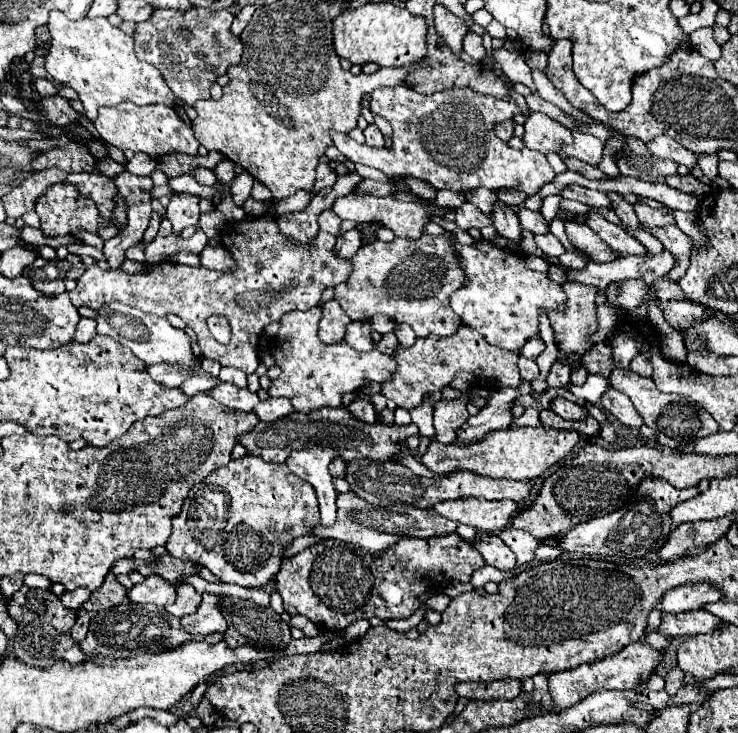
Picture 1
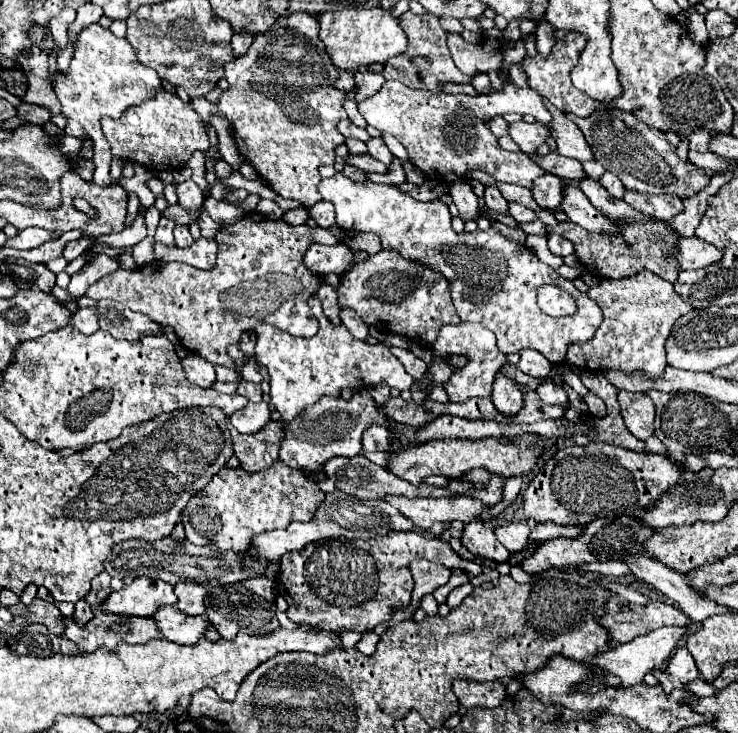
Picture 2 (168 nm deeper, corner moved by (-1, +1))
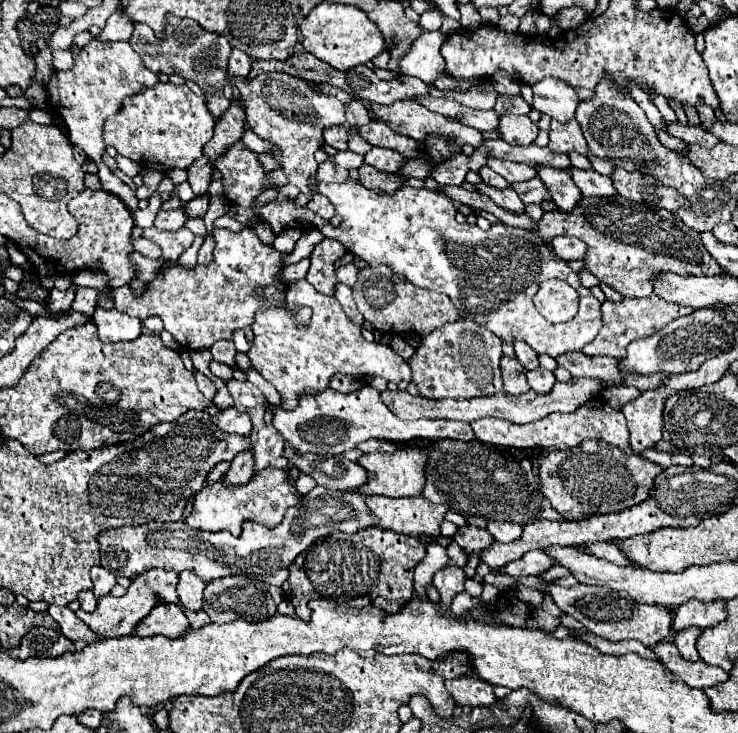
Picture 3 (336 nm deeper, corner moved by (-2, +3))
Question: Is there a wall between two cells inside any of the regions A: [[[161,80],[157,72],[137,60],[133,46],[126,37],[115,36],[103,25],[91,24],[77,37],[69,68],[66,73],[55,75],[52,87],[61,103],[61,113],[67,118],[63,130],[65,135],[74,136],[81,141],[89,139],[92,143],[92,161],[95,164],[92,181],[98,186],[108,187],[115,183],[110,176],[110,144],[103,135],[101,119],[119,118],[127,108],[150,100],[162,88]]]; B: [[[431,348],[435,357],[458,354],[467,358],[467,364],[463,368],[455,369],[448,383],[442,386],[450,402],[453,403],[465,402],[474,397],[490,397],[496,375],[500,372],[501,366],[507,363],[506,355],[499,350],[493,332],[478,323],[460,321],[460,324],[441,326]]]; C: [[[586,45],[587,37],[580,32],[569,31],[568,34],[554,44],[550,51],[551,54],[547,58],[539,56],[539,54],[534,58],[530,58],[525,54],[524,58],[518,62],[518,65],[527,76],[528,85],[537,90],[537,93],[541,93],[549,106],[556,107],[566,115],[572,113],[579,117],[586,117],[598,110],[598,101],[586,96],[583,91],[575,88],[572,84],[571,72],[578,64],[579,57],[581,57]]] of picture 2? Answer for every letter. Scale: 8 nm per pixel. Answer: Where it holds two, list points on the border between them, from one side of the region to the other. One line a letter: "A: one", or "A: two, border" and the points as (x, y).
A: one
B: one
C: one

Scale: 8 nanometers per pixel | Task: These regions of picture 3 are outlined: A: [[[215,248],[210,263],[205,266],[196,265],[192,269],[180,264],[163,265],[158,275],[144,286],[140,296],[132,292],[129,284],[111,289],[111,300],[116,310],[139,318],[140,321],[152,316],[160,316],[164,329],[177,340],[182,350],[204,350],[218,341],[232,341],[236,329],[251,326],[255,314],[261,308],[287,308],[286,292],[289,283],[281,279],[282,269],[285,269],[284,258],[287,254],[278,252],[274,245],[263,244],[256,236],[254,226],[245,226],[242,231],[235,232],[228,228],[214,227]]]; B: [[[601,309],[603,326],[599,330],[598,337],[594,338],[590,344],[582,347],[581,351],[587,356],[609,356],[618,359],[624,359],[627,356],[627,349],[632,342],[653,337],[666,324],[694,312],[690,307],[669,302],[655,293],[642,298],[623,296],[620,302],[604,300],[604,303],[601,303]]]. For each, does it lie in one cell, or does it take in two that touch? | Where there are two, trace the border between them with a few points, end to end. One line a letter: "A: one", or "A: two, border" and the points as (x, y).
A: one
B: one

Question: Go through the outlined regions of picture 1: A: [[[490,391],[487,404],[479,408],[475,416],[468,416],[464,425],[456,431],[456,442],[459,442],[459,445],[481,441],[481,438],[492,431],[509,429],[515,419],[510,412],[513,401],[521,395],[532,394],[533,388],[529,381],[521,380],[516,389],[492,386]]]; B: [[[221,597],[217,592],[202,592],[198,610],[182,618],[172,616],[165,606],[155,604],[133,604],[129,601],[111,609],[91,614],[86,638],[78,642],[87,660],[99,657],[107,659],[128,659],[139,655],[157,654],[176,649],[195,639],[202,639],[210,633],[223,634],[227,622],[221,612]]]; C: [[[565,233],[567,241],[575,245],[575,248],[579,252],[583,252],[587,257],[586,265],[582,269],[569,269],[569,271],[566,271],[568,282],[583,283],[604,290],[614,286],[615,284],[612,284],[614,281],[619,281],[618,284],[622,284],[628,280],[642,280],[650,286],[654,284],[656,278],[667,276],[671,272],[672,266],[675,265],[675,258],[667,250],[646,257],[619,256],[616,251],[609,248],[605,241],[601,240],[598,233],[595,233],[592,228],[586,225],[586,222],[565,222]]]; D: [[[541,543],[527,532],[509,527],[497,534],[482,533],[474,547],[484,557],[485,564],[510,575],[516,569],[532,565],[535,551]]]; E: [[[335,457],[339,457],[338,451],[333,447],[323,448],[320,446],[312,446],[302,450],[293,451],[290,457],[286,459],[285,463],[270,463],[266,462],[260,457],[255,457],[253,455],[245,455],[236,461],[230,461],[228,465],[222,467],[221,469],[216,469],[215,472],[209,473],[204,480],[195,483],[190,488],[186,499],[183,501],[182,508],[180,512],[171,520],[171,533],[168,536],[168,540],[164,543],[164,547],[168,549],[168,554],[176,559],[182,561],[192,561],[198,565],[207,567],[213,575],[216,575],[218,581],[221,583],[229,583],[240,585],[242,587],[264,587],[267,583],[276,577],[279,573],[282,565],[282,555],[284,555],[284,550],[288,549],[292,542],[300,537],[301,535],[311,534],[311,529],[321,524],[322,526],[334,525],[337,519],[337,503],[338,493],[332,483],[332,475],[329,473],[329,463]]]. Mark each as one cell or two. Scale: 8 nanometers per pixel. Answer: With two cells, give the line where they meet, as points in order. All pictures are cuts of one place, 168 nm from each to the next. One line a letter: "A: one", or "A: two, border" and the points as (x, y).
A: one
B: two, border (181, 618), (180, 625), (196, 638)
C: two, border (618, 256), (611, 261), (587, 258)
D: two, border (497, 533), (511, 551), (518, 568)
E: two, border (285, 463), (290, 471), (305, 480), (315, 491), (321, 523)

